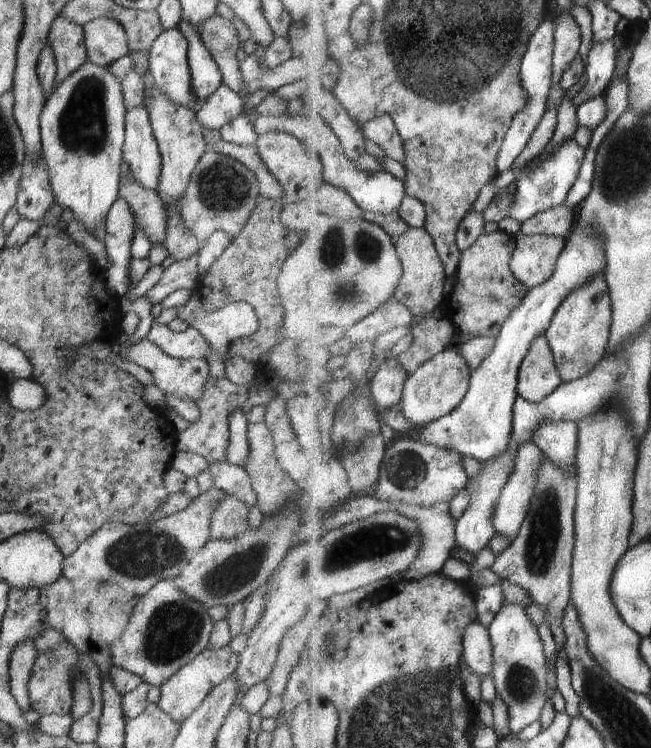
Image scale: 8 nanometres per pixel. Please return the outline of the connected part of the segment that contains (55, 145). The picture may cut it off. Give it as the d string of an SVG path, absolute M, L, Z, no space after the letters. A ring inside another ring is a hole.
M86 60L76 72L53 88L47 96L46 104L40 116L42 154L46 172L50 176L50 188L54 192L56 204L70 213L76 222L82 224L86 232L96 230L104 224L108 212L119 196L120 162L123 159L125 141L126 104L122 96L120 82L108 72L108 68Z

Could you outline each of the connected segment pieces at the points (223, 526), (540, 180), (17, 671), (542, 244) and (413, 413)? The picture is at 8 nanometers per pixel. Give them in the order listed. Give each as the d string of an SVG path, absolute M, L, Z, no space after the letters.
M224 493L224 498L216 504L210 514L210 538L212 540L232 540L249 529L249 508L232 494Z
M570 138L568 142L558 146L546 160L542 160L540 165L534 169L531 164L528 164L524 168L510 168L508 172L500 174L498 180L495 180L496 183L507 185L513 181L519 182L518 194L516 194L516 200L512 204L510 218L525 223L537 214L565 204L581 174L586 155L587 148L579 146L574 138Z
M30 640L20 642L8 662L8 688L18 706L24 711L30 710L30 698L28 698L28 680L30 680L30 670L36 662L36 648Z
M523 233L514 254L514 274L529 289L542 286L554 276L566 244L568 242L564 237Z
M460 344L446 348L442 354L428 360L416 371L416 374L412 374L407 379L405 395L403 396L404 402L402 402L404 416L410 422L414 422L416 426L428 426L442 417L452 414L469 394L472 379L472 366L464 358Z

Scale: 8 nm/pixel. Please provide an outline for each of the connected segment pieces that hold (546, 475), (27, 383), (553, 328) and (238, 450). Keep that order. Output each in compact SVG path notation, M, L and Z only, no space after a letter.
M544 452L544 466L536 484L536 496L534 496L530 514L518 538L502 554L498 555L491 570L500 579L508 580L512 584L528 592L533 603L540 608L549 606L570 606L573 589L573 562L576 548L576 516L577 516L577 494L578 494L578 465L574 470L564 470L558 466L548 452Z
M18 377L8 385L7 402L18 411L34 412L46 404L46 392L34 378Z
M606 274L596 276L564 300L548 331L548 340L564 381L580 380L596 370L609 348L613 322L613 295Z
M241 408L234 410L230 414L227 459L228 462L231 462L234 466L240 466L240 468L244 468L248 464L248 456L250 456L247 423L245 414Z

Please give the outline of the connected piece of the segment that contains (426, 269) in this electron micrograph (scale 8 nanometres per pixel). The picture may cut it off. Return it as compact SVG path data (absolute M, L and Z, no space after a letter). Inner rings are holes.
M411 227L397 242L397 249L405 267L404 278L395 297L408 304L419 318L426 318L445 304L444 292L446 292L446 272L445 261L442 260L441 253L438 252L437 242L425 228Z

